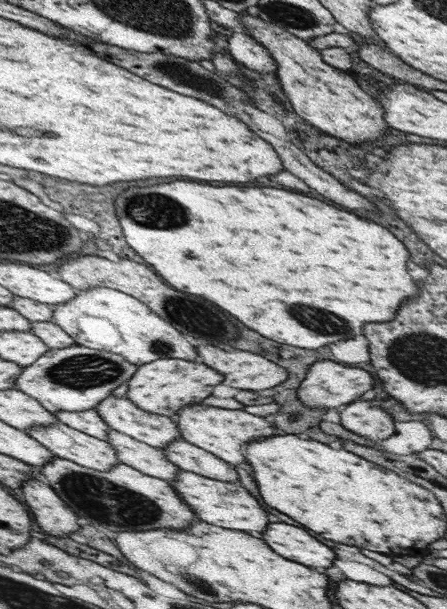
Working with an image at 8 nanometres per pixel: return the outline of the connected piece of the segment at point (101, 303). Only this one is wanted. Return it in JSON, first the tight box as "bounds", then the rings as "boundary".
{"bounds":[52,287,197,366],"boundary":[[[89,287],[77,290],[73,300],[53,307],[52,322],[57,323],[86,350],[105,350],[122,355],[137,366],[159,358],[197,360],[195,346],[185,340],[175,326],[146,306],[141,299],[111,287]]]}

